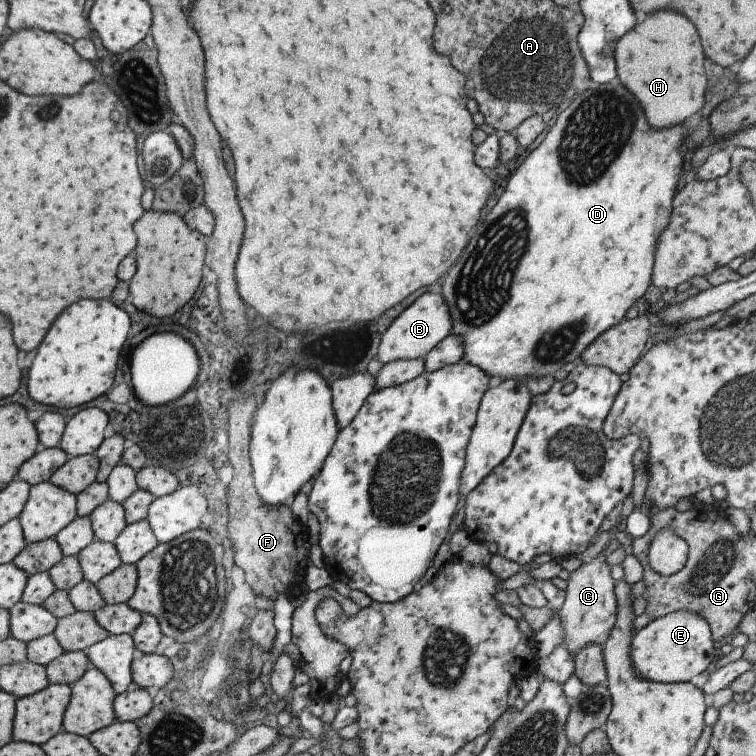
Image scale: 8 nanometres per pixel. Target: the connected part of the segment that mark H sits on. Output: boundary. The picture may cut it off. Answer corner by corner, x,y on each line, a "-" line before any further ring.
657,10
635,22
615,46
617,80
635,96
651,128
663,130
685,122
701,110
709,81
703,74
703,52
697,30
673,10

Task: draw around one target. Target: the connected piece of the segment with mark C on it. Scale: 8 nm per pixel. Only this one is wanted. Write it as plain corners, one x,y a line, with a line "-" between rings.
597,555
595,558
585,559
583,564
569,572
567,578
567,588
565,592
565,601
558,610
561,630
563,630
563,647
572,657
589,644
605,644
615,618
617,618
617,598
615,598
614,580
610,576
610,566
606,558

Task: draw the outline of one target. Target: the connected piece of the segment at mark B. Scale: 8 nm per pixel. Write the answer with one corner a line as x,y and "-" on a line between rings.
438,290
424,293
413,304
409,304
397,318
389,324
389,327
380,334
379,346
375,358
385,365
395,360
421,360
443,338
451,333
451,320
449,310

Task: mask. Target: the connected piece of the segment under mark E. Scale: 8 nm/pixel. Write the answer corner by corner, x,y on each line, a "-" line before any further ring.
677,610
650,621
636,632
629,642
629,658
633,672
643,680
663,684
695,682
716,660
713,643
709,626
699,614

